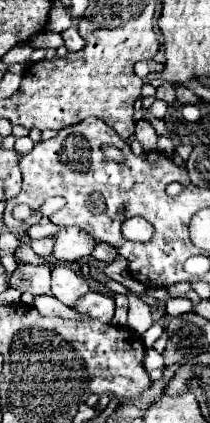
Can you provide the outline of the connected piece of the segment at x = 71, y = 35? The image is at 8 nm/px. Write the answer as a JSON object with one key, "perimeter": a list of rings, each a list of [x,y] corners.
{"perimeter":[[[71,25],[67,31],[63,31],[61,37],[63,37],[63,41],[65,41],[67,51],[79,51],[79,49],[83,49],[83,45],[85,45],[85,41],[83,41],[81,35],[77,33],[77,27],[75,27],[75,25]]]}

